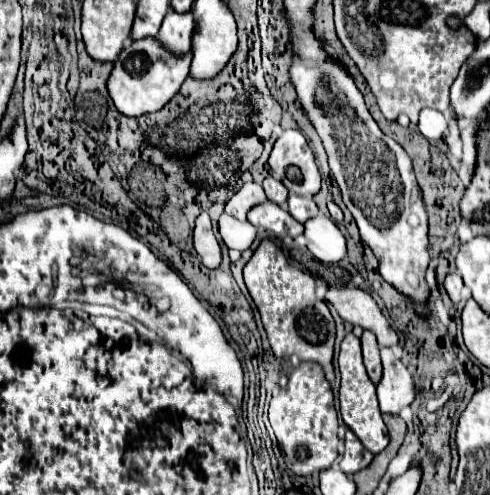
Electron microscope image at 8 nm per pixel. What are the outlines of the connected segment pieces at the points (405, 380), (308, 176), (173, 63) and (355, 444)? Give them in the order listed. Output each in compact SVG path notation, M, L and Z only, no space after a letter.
M380 348L384 374L378 384L378 402L384 414L398 416L402 408L410 406L416 398L416 386L406 366L394 356L390 348Z
M284 130L274 142L270 160L272 176L298 196L314 196L320 190L320 172L306 138L298 130Z
M130 40L128 44L124 44L108 78L108 94L116 110L124 116L142 116L148 112L158 112L164 104L168 104L168 100L180 90L180 84L188 78L188 60L192 60L190 52L186 56L172 56L170 52L164 52L164 48L160 48L158 40Z
M348 430L346 432L346 450L344 450L344 456L342 456L342 462L340 462L344 474L348 474L348 476L356 474L358 470L366 468L372 462L372 458L374 458L372 452L368 452L362 446L362 442L354 436L354 432Z

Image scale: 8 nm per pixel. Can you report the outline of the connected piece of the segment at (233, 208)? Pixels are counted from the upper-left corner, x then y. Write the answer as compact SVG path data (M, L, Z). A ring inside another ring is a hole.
M246 182L228 202L226 202L226 214L234 214L238 220L246 220L246 214L252 206L266 202L266 194L260 184Z

